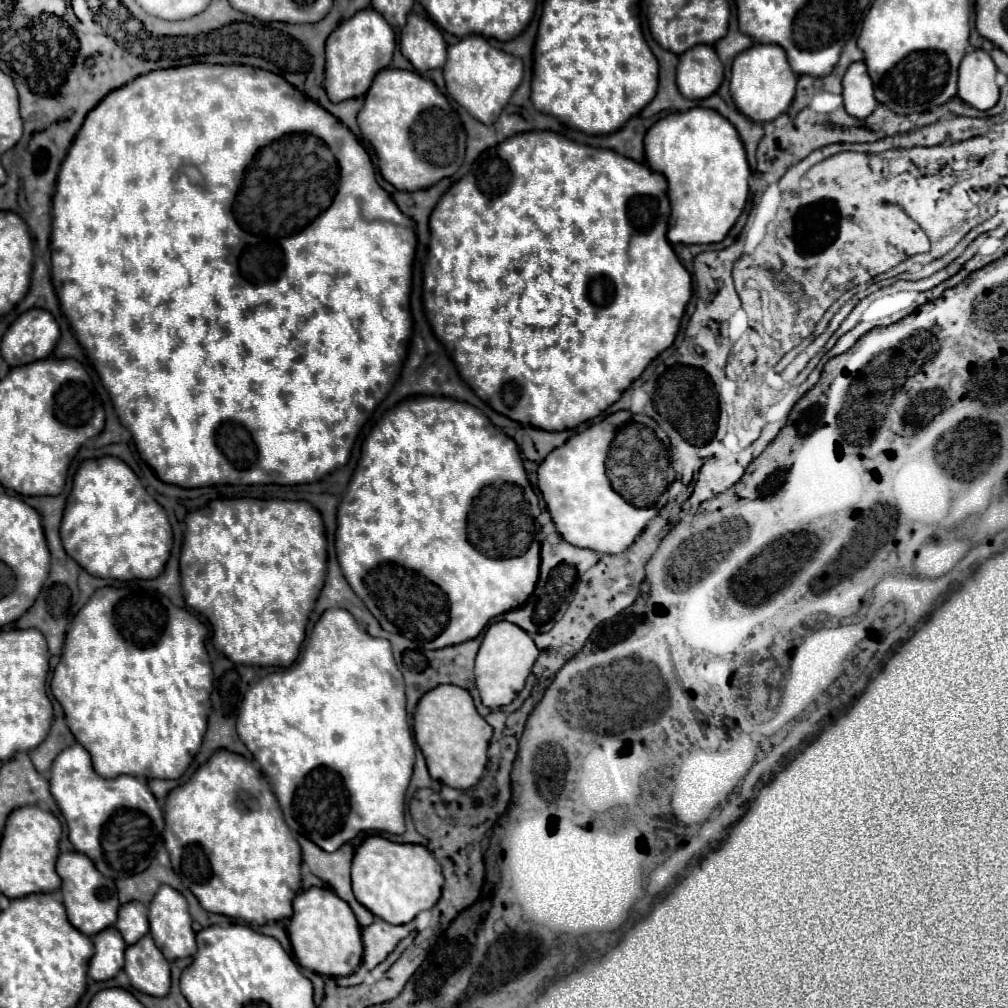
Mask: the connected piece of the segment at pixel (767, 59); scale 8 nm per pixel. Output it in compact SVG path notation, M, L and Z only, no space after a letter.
M754 43L740 55L736 55L732 63L732 79L730 79L730 93L736 103L736 107L752 121L766 123L776 119L780 113L784 113L792 99L796 89L798 75L790 69L788 57L784 55L782 47L776 45L762 45Z

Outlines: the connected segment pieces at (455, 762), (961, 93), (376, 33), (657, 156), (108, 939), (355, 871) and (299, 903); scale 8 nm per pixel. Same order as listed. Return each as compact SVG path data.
M438 685L424 693L414 713L416 743L426 757L432 779L454 789L468 789L478 783L488 763L486 751L492 727L478 715L470 693L456 685Z
M982 49L968 51L960 63L958 97L980 111L994 107L1000 93L994 77L996 65L992 57Z
M372 7L358 11L344 23L340 23L338 29L330 33L326 39L326 79L324 89L328 93L328 99L338 103L352 97L366 95L374 75L380 69L386 69L392 63L392 53L396 49L394 31L386 23L386 19L374 11Z
M712 109L670 113L656 121L644 137L644 153L650 169L668 179L672 205L668 223L670 243L720 243L740 217L748 199L750 167L738 131Z
M114 927L94 935L94 957L90 959L88 975L94 981L112 979L124 967L124 949L126 943Z
M370 835L352 859L352 889L356 899L392 925L408 923L420 911L432 909L440 899L442 883L444 877L438 861L422 845L392 843L380 835Z
M310 887L296 895L288 935L298 963L320 975L326 977L350 975L358 969L362 961L362 941L358 921L348 903L344 903L328 887Z

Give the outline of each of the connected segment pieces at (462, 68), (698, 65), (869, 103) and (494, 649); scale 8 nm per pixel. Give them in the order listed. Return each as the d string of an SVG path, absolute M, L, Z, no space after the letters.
M470 35L448 47L444 81L450 97L484 125L492 125L522 81L522 59L494 49L482 35Z
M692 47L680 55L676 85L680 93L688 99L704 99L720 87L724 77L724 67L714 51L714 47Z
M856 61L848 67L842 87L844 87L844 93L842 93L844 109L848 115L856 119L864 119L876 109L878 101L874 99L872 81L862 61Z
M510 621L492 623L484 633L482 645L476 655L476 671L474 671L476 673L476 687L480 691L482 703L490 709L508 705L522 691L526 677L530 675L538 653L540 651L536 647L536 643L532 641L532 637L524 629L516 627Z

